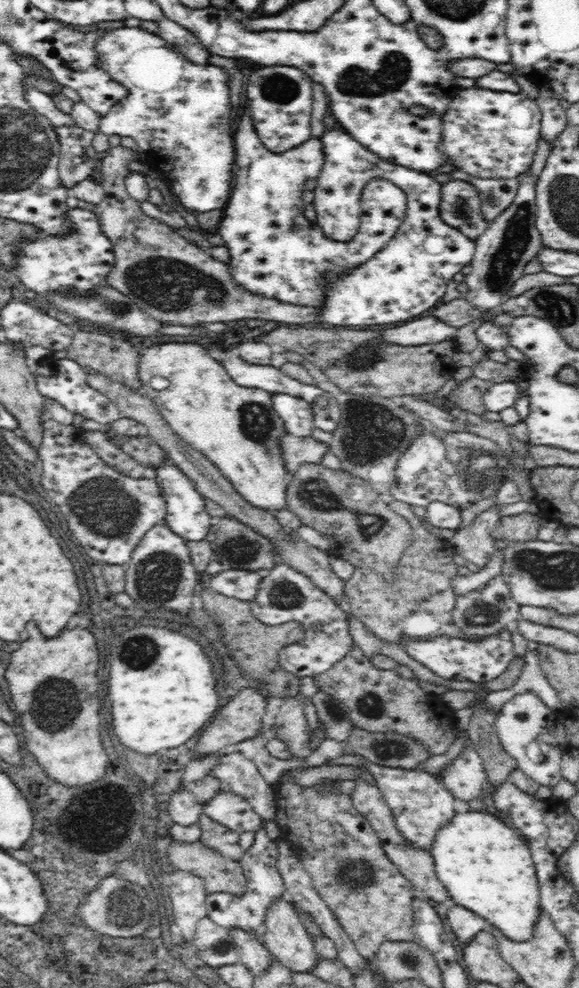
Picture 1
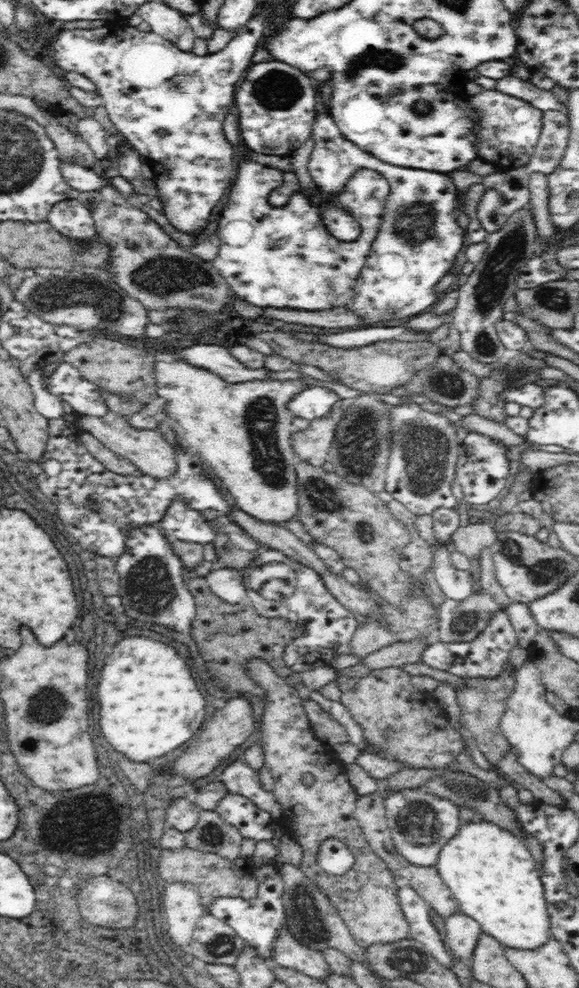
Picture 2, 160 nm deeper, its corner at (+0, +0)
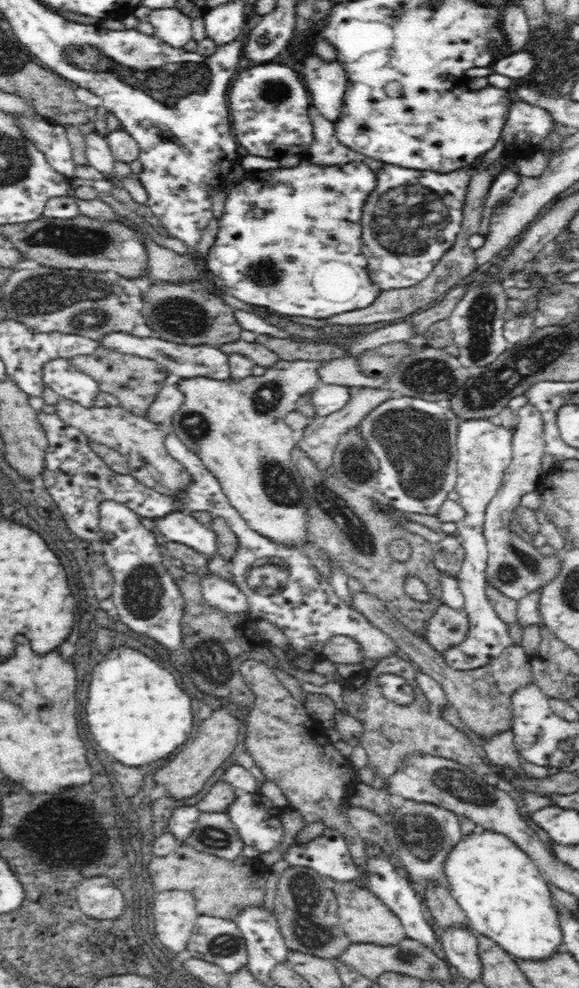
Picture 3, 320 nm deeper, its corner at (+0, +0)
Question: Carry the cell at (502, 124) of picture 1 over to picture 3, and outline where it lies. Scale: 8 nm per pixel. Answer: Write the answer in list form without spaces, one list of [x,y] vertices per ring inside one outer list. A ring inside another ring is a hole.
[[[513,101],[501,132],[505,144],[504,157],[518,163],[520,158],[541,154],[554,122],[546,109],[524,101]]]

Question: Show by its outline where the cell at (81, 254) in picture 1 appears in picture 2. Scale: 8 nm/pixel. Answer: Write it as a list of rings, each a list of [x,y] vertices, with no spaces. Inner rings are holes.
[[[66,199],[56,203],[46,220],[68,239],[87,243],[98,235],[92,212],[78,199]]]

